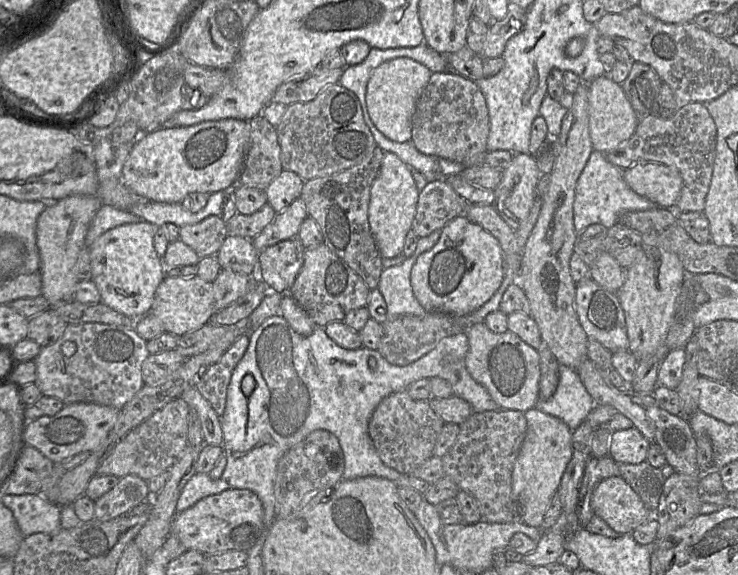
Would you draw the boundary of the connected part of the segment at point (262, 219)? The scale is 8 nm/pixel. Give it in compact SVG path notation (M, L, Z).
M268 203L251 215L238 213L226 222L227 235L253 239L274 220L276 214Z

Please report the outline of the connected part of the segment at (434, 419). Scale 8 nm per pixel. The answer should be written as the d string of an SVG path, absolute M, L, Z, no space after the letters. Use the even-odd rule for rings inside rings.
M407 390L385 397L374 410L368 430L381 461L402 475L433 456L433 450L445 422L433 411L428 400L414 400Z

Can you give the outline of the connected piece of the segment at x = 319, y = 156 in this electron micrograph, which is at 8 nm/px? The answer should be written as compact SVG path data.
M341 84L322 89L310 102L287 106L276 128L283 170L298 174L304 181L337 174L370 156L377 143L366 125L358 97Z

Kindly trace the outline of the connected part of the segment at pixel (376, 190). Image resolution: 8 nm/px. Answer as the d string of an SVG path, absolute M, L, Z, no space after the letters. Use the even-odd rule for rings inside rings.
M385 151L380 171L372 184L368 220L382 258L395 258L403 254L407 233L412 227L419 198L409 166L396 154Z

